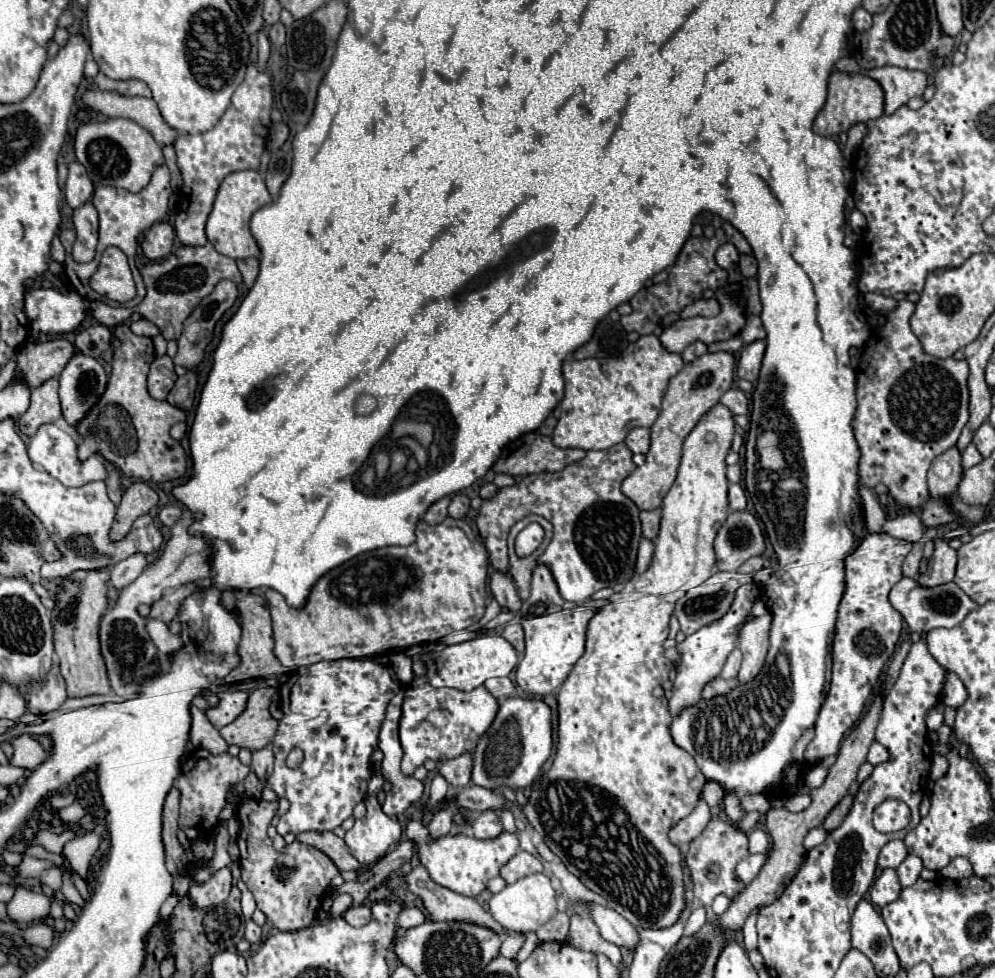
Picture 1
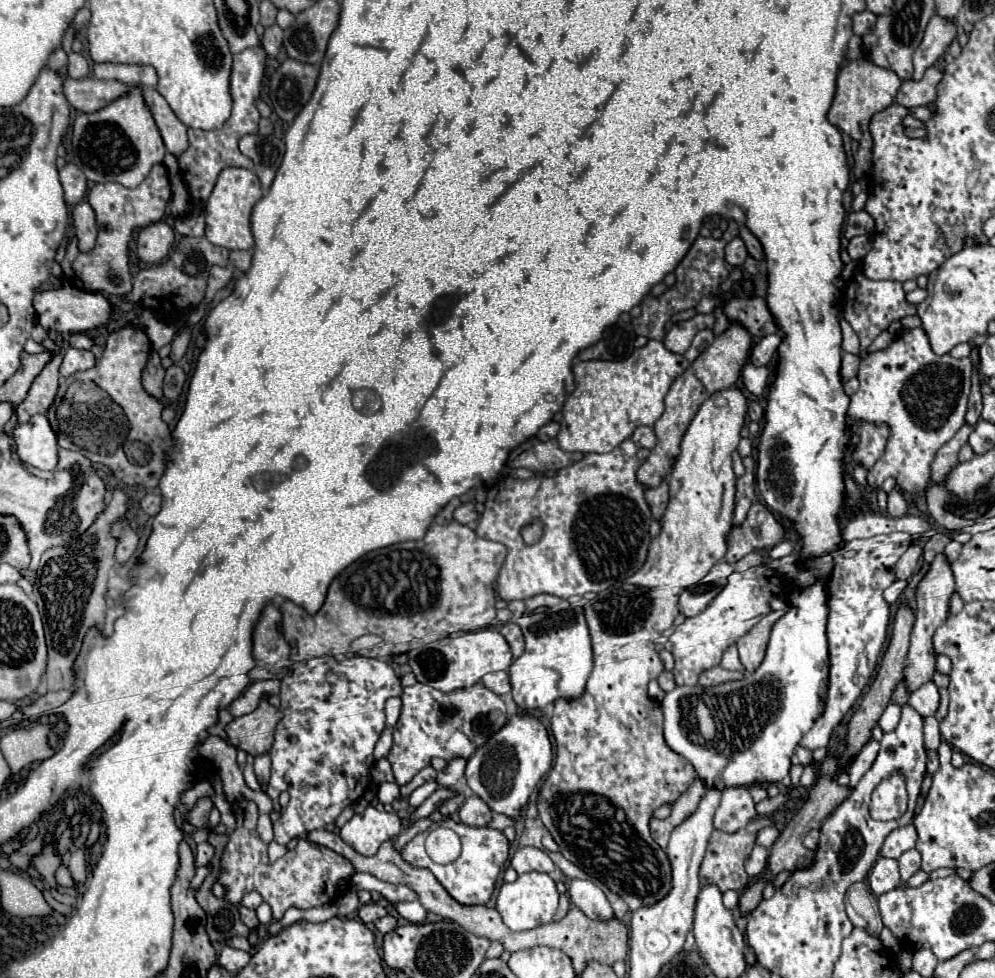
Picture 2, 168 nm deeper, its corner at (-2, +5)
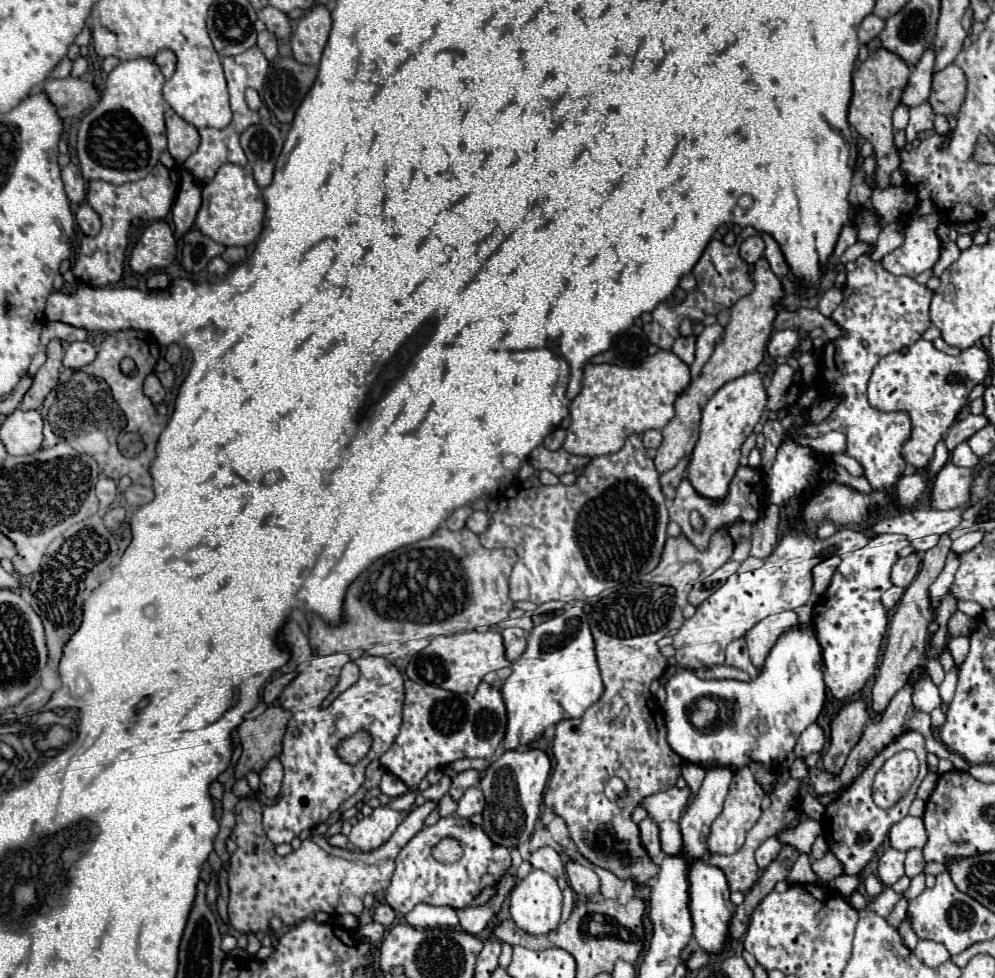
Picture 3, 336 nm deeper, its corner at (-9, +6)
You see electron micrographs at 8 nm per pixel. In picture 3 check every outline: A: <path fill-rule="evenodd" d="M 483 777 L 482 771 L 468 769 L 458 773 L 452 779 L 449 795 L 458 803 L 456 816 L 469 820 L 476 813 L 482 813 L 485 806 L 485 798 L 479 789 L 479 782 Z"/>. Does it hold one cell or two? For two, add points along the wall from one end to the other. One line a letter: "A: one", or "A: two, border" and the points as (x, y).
A: two, border (478, 786), (470, 786), (457, 799), (457, 802)

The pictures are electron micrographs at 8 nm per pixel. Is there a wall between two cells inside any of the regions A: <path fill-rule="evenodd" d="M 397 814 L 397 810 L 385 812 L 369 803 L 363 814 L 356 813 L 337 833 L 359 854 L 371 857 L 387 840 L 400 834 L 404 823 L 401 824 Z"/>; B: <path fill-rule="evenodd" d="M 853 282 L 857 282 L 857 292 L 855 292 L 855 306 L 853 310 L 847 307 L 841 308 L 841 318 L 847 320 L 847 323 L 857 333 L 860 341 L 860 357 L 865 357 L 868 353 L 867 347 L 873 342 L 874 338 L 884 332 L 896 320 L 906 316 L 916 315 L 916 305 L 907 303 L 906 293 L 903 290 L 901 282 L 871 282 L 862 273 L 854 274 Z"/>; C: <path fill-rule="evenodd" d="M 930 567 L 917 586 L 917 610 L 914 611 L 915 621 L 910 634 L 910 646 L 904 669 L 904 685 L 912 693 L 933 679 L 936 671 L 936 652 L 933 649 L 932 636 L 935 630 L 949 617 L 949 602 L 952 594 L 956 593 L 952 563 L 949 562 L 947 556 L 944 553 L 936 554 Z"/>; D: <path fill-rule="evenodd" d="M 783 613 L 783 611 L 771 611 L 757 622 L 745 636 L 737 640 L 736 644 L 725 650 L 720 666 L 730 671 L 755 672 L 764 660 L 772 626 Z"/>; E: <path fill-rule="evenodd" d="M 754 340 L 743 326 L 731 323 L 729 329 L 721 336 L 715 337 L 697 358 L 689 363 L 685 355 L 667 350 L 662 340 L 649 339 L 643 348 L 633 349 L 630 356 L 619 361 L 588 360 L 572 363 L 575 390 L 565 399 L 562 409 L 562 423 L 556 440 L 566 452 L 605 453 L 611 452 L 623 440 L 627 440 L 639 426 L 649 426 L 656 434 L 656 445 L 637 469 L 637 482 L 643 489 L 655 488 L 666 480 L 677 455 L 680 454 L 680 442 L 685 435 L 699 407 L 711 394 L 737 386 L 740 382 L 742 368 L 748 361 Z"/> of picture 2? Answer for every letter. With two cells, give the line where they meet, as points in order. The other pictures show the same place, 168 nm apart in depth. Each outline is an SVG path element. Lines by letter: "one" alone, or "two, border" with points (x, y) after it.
A: one
B: one
C: one
D: two, border (736, 644), (740, 663), (746, 672)
E: two, border (690, 363), (670, 384), (664, 396), (664, 410), (653, 426)

